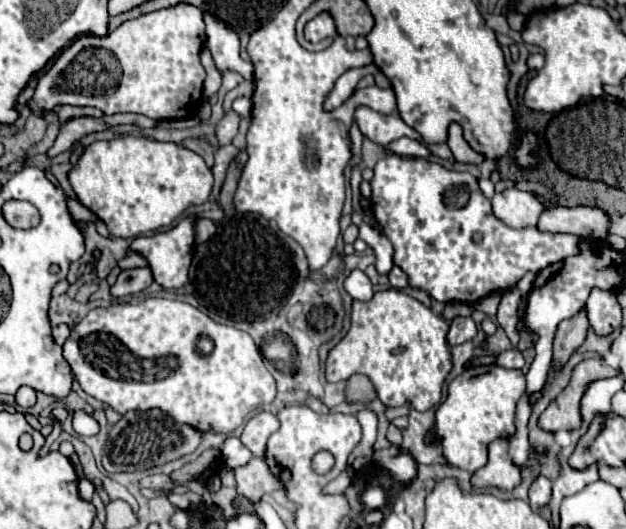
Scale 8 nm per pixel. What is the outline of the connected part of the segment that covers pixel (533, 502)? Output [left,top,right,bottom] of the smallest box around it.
[530,477,552,511]

